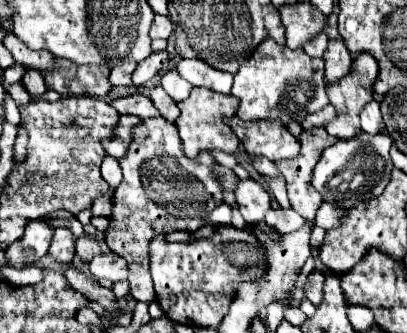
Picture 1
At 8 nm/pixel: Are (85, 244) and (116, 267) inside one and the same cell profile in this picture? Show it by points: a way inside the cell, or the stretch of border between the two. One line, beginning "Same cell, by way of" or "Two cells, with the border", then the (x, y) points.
Two cells, with the border (89, 263), (96, 256), (99, 256), (100, 254), (107, 254), (109, 251)

